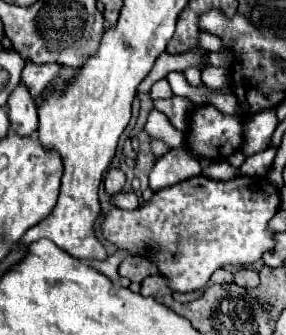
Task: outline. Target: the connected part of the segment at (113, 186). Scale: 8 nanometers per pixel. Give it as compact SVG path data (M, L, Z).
M108 170L108 174L106 174L106 178L104 178L104 186L106 186L106 192L108 192L108 196L114 196L114 194L118 194L120 190L122 190L122 186L124 186L124 172L122 170Z

